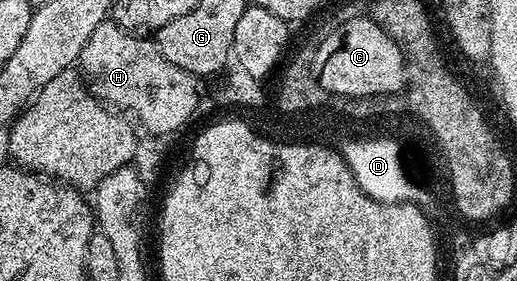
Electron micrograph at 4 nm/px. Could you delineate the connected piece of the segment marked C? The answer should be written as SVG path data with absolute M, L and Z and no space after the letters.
M363 16L348 18L341 24L336 43L329 48L324 63L319 63L315 75L322 88L344 98L396 95L406 85L406 63L398 43L374 19Z

